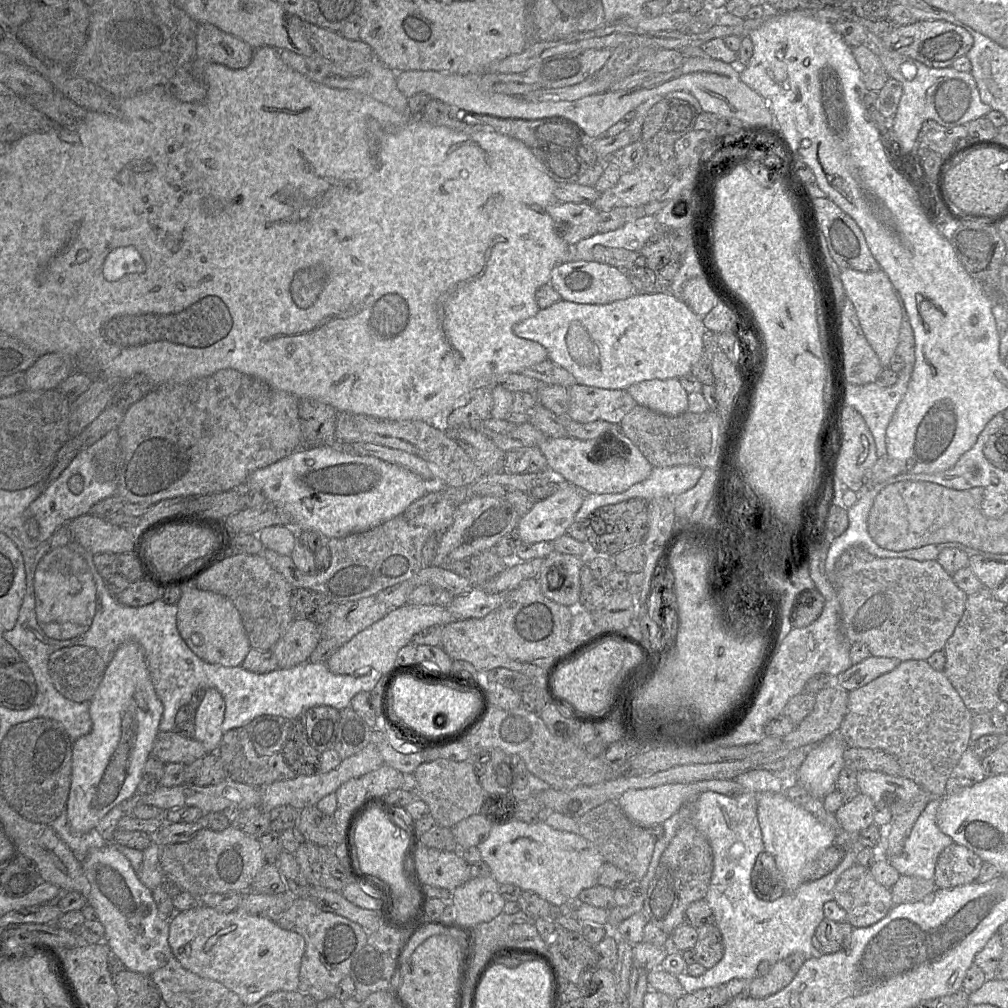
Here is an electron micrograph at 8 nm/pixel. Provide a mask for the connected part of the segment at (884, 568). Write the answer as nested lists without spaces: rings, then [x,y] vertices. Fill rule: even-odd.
[[[863,546],[850,547],[837,560],[834,568],[834,589],[841,606],[842,633],[849,643],[864,643],[871,656],[896,658],[902,661],[927,660],[933,653],[943,651],[948,639],[963,616],[968,595],[954,582],[952,575],[947,573],[936,561],[917,561],[909,558],[878,558],[871,555]]]

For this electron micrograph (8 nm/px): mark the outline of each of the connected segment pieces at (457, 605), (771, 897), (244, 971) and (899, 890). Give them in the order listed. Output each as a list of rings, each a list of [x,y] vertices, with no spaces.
[[[477,586],[468,593],[455,596],[447,609],[454,620],[482,618],[498,608],[504,596],[502,593],[488,593]]]
[[[766,851],[760,853],[751,871],[751,888],[764,901],[774,901],[785,893],[784,880],[774,857]]]
[[[199,904],[186,911],[176,912],[169,919],[169,947],[183,968],[200,977],[217,981],[234,992],[242,1005],[251,1005],[277,991],[297,991],[304,938],[277,925],[270,918],[250,915],[238,910],[220,912]]]
[[[900,875],[890,891],[894,905],[914,903],[930,898],[936,890],[932,879],[926,880],[917,876]]]

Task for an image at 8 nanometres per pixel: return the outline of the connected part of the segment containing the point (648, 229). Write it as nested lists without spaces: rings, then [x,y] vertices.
[[[646,214],[615,230],[604,233],[597,232],[583,238],[572,247],[580,253],[587,252],[596,245],[640,251],[647,240],[656,232],[658,226],[655,216]]]

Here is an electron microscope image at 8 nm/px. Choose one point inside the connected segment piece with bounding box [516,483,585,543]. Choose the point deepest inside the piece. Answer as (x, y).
(548, 519)

